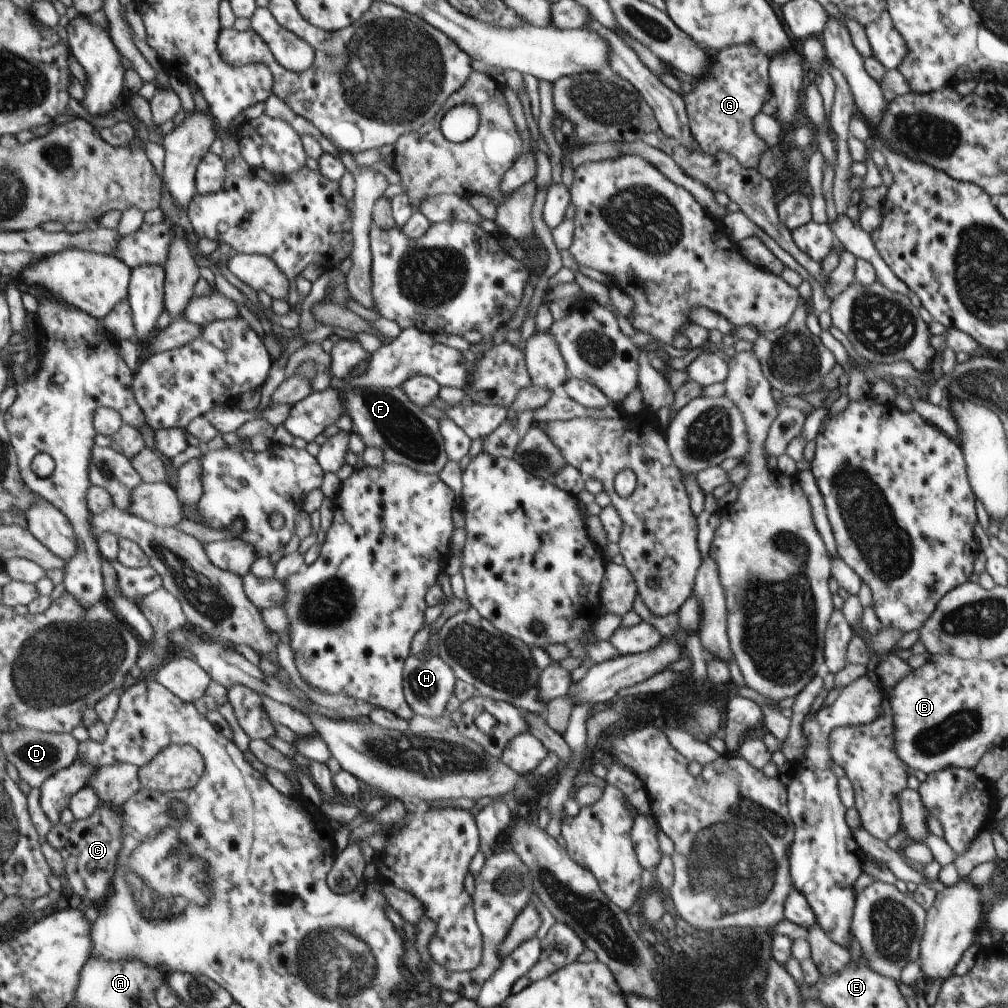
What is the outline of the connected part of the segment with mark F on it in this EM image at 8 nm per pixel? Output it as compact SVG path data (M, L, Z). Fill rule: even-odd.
M334 374L331 388L342 390L346 398L350 398L349 415L353 419L352 432L361 436L366 447L382 448L385 462L398 462L404 466L424 474L439 474L448 462L448 454L444 448L444 436L440 434L438 420L425 414L417 404L414 404L403 388L352 386L350 379L338 378Z

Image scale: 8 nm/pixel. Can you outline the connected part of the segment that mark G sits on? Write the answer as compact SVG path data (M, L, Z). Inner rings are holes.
M754 44L734 45L713 54L708 74L690 80L692 92L683 96L692 140L704 154L732 154L744 168L758 168L766 142L754 132L753 118L762 106L773 99L773 82L769 76L772 58L762 54Z

